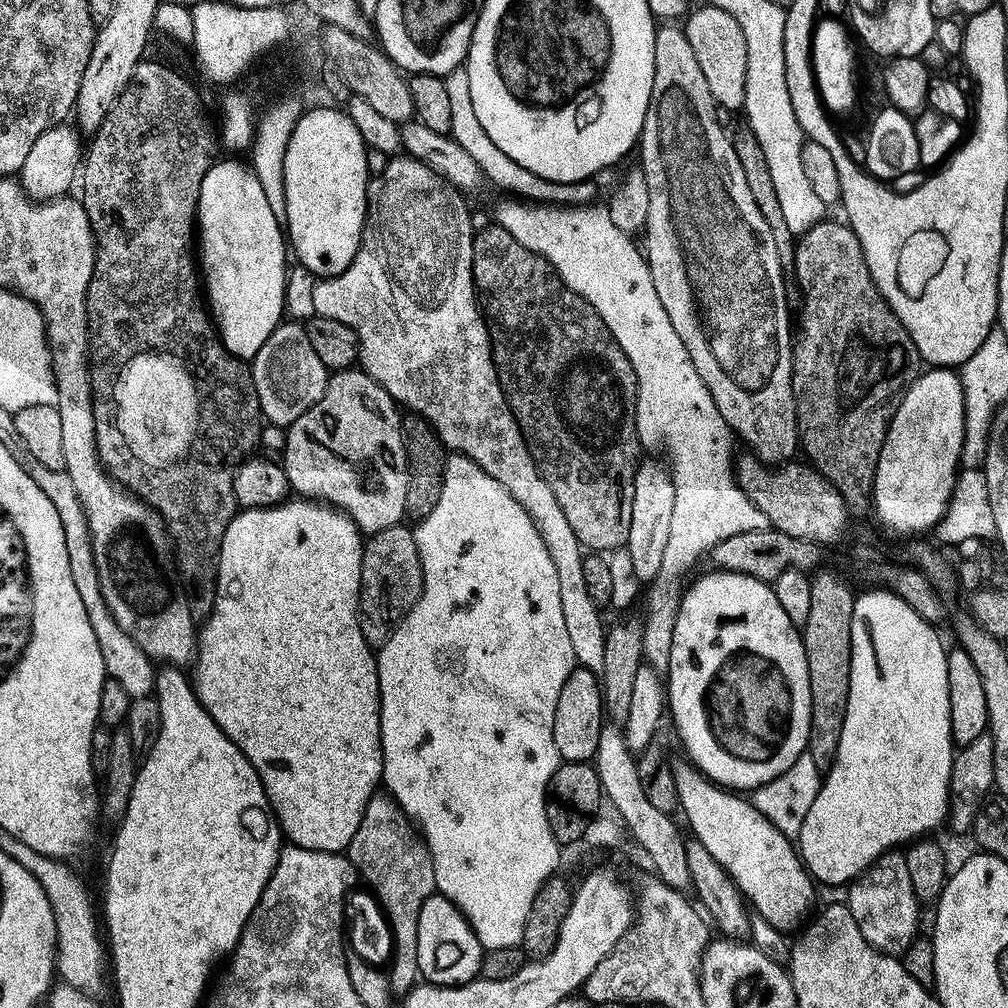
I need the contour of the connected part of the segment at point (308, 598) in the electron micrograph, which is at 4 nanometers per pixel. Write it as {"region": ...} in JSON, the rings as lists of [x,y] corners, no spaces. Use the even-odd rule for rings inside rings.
{"region":[[[288,498],[279,504],[275,504],[272,508],[246,508],[237,511],[236,515],[232,517],[226,534],[222,538],[222,546],[220,547],[215,575],[216,601],[212,607],[212,613],[208,615],[207,620],[203,621],[202,627],[199,629],[194,653],[194,667],[191,669],[193,672],[190,672],[190,683],[196,689],[196,696],[200,699],[200,704],[208,711],[210,718],[214,718],[216,725],[224,731],[226,738],[230,738],[230,742],[234,742],[234,746],[238,746],[238,750],[242,750],[242,754],[246,754],[250,766],[254,766],[254,770],[258,774],[258,778],[264,787],[264,792],[268,796],[268,804],[272,807],[272,814],[276,817],[276,823],[279,824],[281,833],[287,839],[289,836],[292,839],[289,841],[295,847],[305,848],[306,850],[343,853],[347,849],[349,842],[354,838],[354,833],[358,831],[358,822],[362,822],[362,814],[366,810],[370,798],[377,795],[384,774],[384,759],[382,758],[382,746],[380,745],[380,691],[378,690],[376,652],[368,645],[366,638],[362,638],[360,618],[358,615],[360,611],[360,579],[362,578],[363,549],[364,540],[362,539],[362,533],[357,528],[356,523],[347,514],[335,506],[329,506],[327,503],[317,502],[311,498]]]}

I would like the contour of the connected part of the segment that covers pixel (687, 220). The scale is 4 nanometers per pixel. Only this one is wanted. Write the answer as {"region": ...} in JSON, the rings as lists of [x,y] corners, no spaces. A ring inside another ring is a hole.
{"region":[[[668,22],[656,29],[656,49],[654,50],[654,86],[650,90],[650,102],[646,110],[646,118],[642,122],[642,130],[638,141],[640,152],[639,171],[646,178],[646,190],[650,190],[650,214],[644,223],[642,248],[646,253],[650,278],[654,278],[654,290],[658,294],[658,302],[670,317],[670,326],[682,338],[682,346],[686,346],[686,354],[690,354],[690,362],[694,362],[694,370],[698,370],[698,378],[706,382],[706,389],[714,398],[714,405],[722,418],[728,423],[732,432],[740,436],[749,444],[751,455],[757,460],[763,460],[765,465],[780,466],[791,461],[795,452],[798,452],[800,435],[796,429],[796,399],[792,389],[792,342],[793,329],[788,329],[788,315],[786,284],[784,276],[786,269],[780,264],[778,246],[774,246],[774,234],[770,234],[770,226],[766,226],[766,218],[762,218],[762,210],[758,210],[758,202],[750,195],[750,185],[746,182],[746,174],[742,170],[742,162],[738,162],[738,154],[732,145],[732,136],[722,127],[718,126],[715,118],[717,107],[716,99],[710,94],[710,86],[702,69],[698,67],[698,58],[694,58],[694,50],[690,42],[686,42],[683,27]]]}

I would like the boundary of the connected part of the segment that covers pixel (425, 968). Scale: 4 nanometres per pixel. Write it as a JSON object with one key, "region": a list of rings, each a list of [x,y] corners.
{"region":[[[434,894],[426,898],[422,914],[418,914],[418,966],[421,977],[430,984],[468,984],[480,976],[480,962],[486,949],[478,942],[476,931],[468,925],[468,919],[460,913],[453,900]]]}

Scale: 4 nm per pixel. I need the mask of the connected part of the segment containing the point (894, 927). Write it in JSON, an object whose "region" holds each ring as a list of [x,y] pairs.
{"region":[[[898,850],[885,852],[863,875],[849,884],[846,892],[846,903],[851,916],[872,948],[888,955],[903,955],[920,932],[920,901],[914,894],[904,853]]]}

